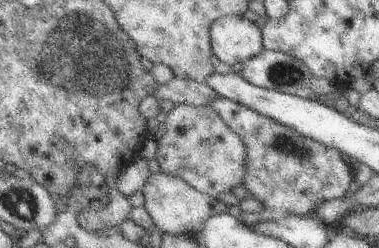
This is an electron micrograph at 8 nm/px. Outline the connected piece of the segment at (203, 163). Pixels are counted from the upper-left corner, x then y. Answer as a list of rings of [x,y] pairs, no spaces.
[[[176,105],[168,114],[157,141],[158,149],[154,158],[160,164],[160,171],[182,177],[196,190],[208,192],[208,188],[214,188],[228,192],[243,181],[247,149],[241,138],[210,105]]]

